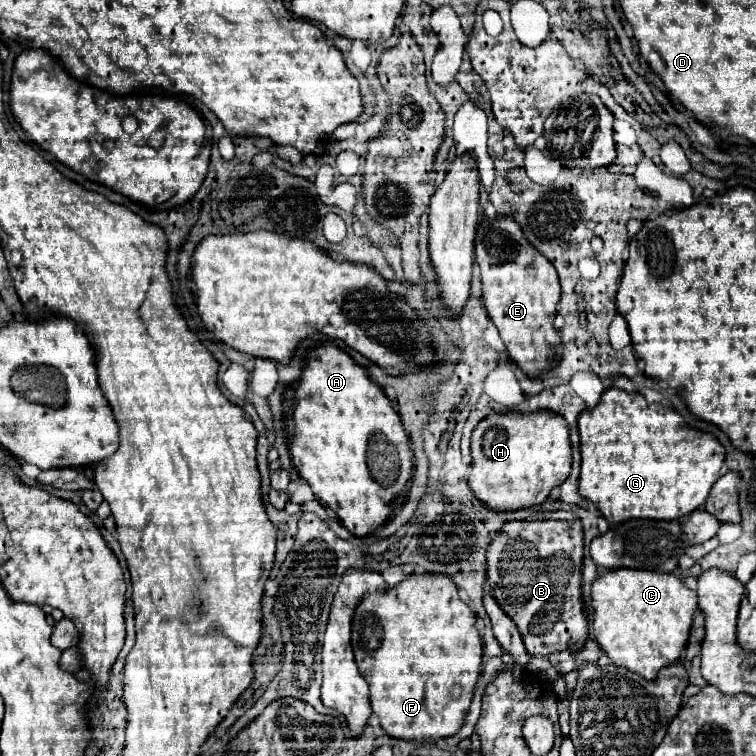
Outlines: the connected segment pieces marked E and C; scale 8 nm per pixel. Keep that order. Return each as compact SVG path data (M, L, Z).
M496 214L494 220L482 216L476 226L474 248L480 266L482 300L490 320L504 340L508 356L528 376L538 376L540 372L550 370L562 354L560 336L554 328L560 282L552 262L526 240L520 224L512 216L502 214Z
M616 568L612 572L600 574L592 582L592 610L594 610L594 638L602 650L610 656L612 664L624 666L630 672L654 680L656 672L662 666L668 666L682 658L682 650L688 642L688 632L696 612L696 592L686 588L676 574L664 574L656 570L634 570L634 568Z

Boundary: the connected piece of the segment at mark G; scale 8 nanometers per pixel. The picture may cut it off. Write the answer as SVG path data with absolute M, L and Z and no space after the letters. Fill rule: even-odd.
M606 388L600 402L580 414L578 432L582 454L578 490L584 498L596 504L610 526L630 518L678 520L698 510L718 480L726 454L722 444L712 434L702 434L700 430L690 428L676 410L670 410L658 402L650 404L640 392L626 392L620 388Z

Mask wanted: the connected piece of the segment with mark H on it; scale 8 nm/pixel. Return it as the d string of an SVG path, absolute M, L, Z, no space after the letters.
M492 412L480 420L470 440L472 470L468 484L476 498L492 510L520 510L540 504L554 486L560 486L572 466L568 424L556 412Z

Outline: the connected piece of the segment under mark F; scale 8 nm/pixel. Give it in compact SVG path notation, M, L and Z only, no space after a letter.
M408 574L394 588L388 588L384 592L368 592L366 596L362 596L362 600L358 602L358 606L354 610L354 618L352 618L352 650L354 650L358 670L370 686L372 712L378 716L380 726L386 730L388 736L406 738L406 740L438 740L438 738L452 736L460 730L460 726L464 724L464 718L468 714L472 696L474 696L478 674L482 672L482 638L480 638L478 630L474 628L474 620L476 620L476 614L470 610L470 606L466 602L462 602L458 588L456 588L452 576L448 576L448 574Z

